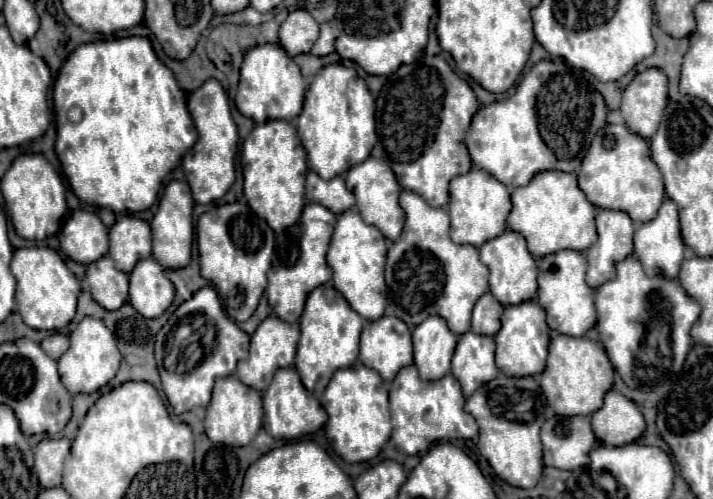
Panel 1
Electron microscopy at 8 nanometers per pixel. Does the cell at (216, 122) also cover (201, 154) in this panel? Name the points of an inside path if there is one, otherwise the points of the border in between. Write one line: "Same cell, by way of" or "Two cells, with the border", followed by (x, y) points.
Same cell, by way of (209, 134)

